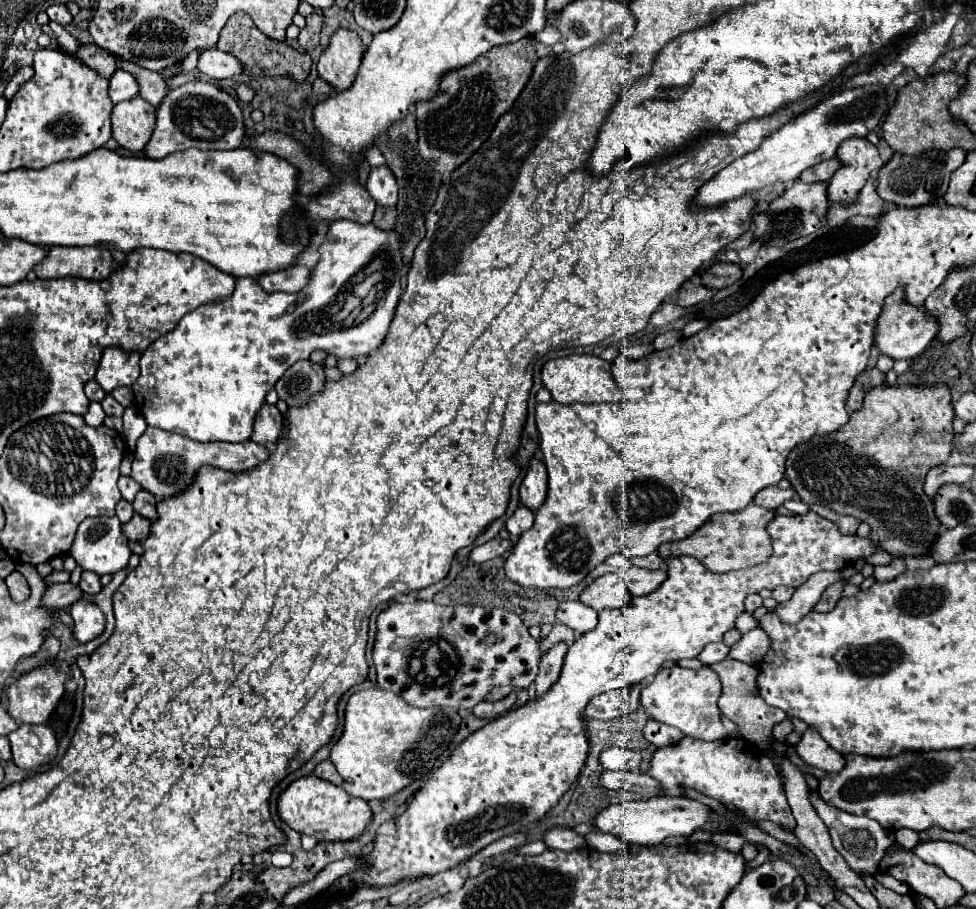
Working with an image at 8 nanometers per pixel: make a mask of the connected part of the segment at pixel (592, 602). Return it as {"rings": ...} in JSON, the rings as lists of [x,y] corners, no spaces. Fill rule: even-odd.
{"rings":[[[607,573],[607,575],[597,577],[589,587],[583,589],[583,593],[579,597],[579,601],[583,605],[593,607],[595,611],[623,607],[629,599],[631,599],[631,595],[629,595],[625,583],[615,573]]]}

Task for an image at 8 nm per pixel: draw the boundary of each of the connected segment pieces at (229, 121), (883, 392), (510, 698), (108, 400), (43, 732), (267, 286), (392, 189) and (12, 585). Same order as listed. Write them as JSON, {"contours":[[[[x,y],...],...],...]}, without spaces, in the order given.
{"contours":[[[[191,81],[177,89],[171,89],[155,117],[155,129],[145,145],[145,155],[149,159],[163,159],[171,153],[185,151],[185,149],[239,149],[245,139],[245,125],[243,113],[237,101],[223,89],[205,83],[205,81]]],[[[881,385],[865,395],[863,407],[851,413],[847,425],[839,431],[813,437],[807,443],[795,447],[787,457],[787,479],[801,497],[803,503],[825,505],[839,515],[851,515],[871,527],[873,539],[891,557],[927,557],[931,555],[931,543],[939,533],[947,531],[935,515],[933,499],[923,491],[923,479],[931,467],[943,465],[951,457],[953,443],[953,401],[951,389],[939,385]]],[[[513,691],[511,695],[507,695],[507,697],[501,699],[501,701],[495,701],[495,703],[483,701],[483,703],[479,703],[479,705],[473,709],[473,713],[475,713],[475,717],[479,717],[479,719],[495,719],[495,717],[501,717],[501,715],[505,715],[507,711],[511,711],[511,709],[515,707],[515,703],[517,703],[517,693]]],[[[105,395],[105,399],[101,401],[101,407],[107,415],[115,415],[115,417],[123,417],[123,411],[125,411],[125,407],[121,403],[117,403],[111,395]]],[[[19,725],[17,731],[7,735],[13,749],[13,763],[25,771],[37,771],[51,765],[57,755],[57,737],[49,725]]],[[[291,265],[283,271],[261,275],[259,283],[267,293],[275,293],[275,291],[295,293],[309,283],[309,277],[311,277],[311,269],[307,269],[305,265]]],[[[385,165],[373,167],[367,179],[367,191],[379,205],[393,207],[397,203],[397,183],[395,175],[391,175],[391,169]]],[[[13,571],[13,573],[5,579],[5,583],[7,583],[7,587],[9,587],[9,591],[11,591],[11,597],[13,597],[15,601],[25,601],[25,599],[29,597],[29,585],[27,585],[27,581],[25,581],[25,577],[23,577],[21,573]]]]}

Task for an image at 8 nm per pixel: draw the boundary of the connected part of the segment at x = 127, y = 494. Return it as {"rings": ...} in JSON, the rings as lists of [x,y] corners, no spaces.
{"rings":[[[121,477],[121,479],[119,479],[119,491],[121,491],[121,495],[131,503],[133,497],[141,491],[141,487],[139,487],[131,477]]]}

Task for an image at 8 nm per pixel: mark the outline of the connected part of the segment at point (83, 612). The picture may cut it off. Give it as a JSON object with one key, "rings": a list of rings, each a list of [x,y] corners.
{"rings":[[[81,599],[69,607],[69,613],[75,621],[73,635],[79,643],[87,643],[87,641],[91,641],[103,633],[105,615],[95,603]]]}

